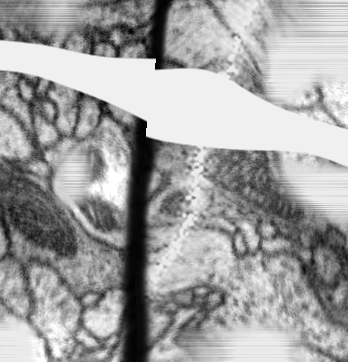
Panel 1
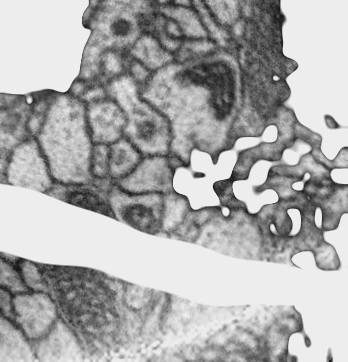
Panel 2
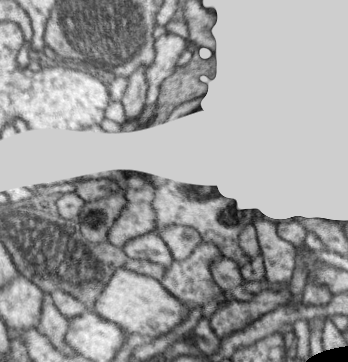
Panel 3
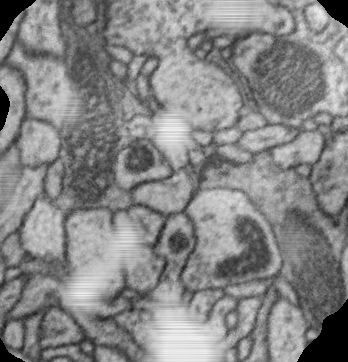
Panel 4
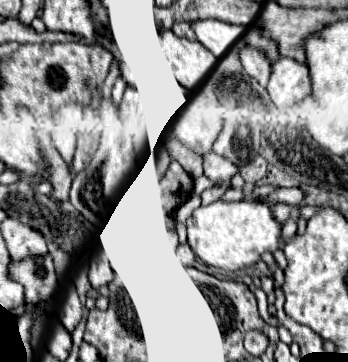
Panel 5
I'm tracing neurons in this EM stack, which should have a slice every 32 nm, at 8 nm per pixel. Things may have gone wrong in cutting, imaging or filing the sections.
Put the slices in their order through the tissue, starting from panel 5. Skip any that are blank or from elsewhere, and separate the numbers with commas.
5, 2, 4, 1, 3

